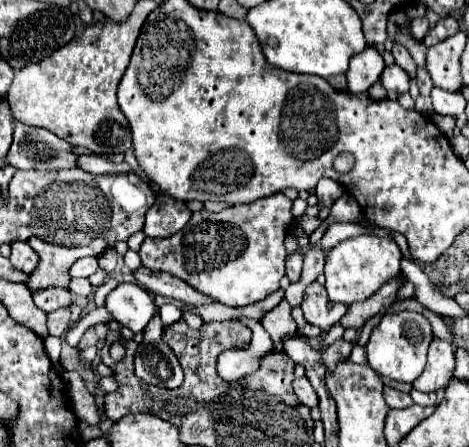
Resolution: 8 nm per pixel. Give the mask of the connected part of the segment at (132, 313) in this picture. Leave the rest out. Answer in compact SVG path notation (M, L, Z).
M118 284L106 296L104 306L118 324L130 328L134 334L142 332L156 312L156 304L138 284Z

